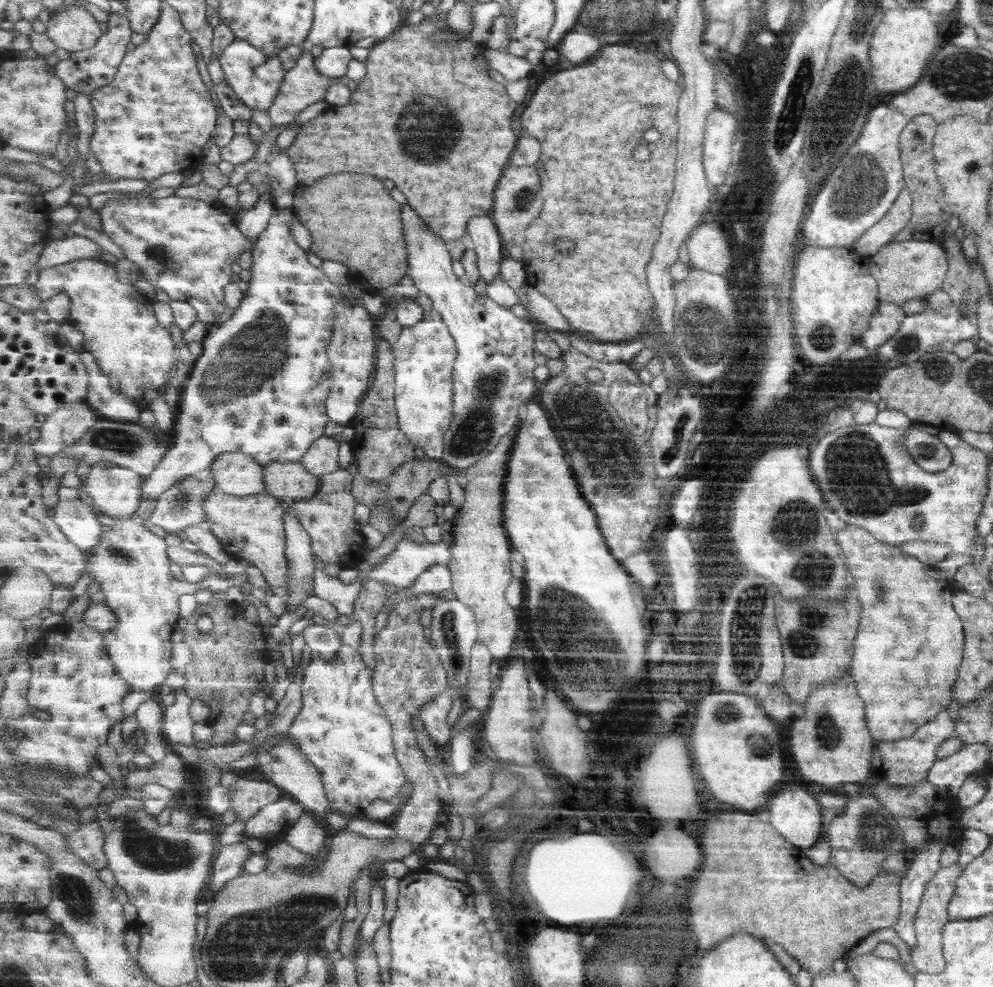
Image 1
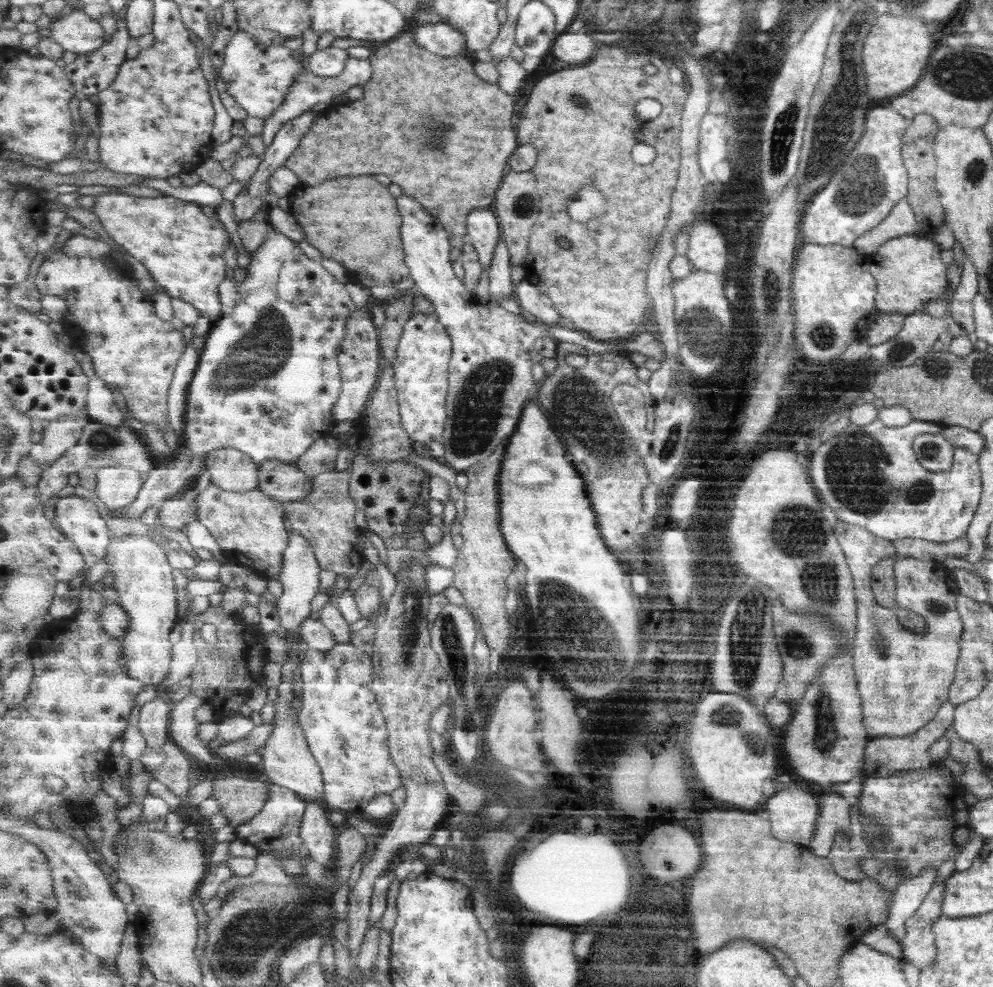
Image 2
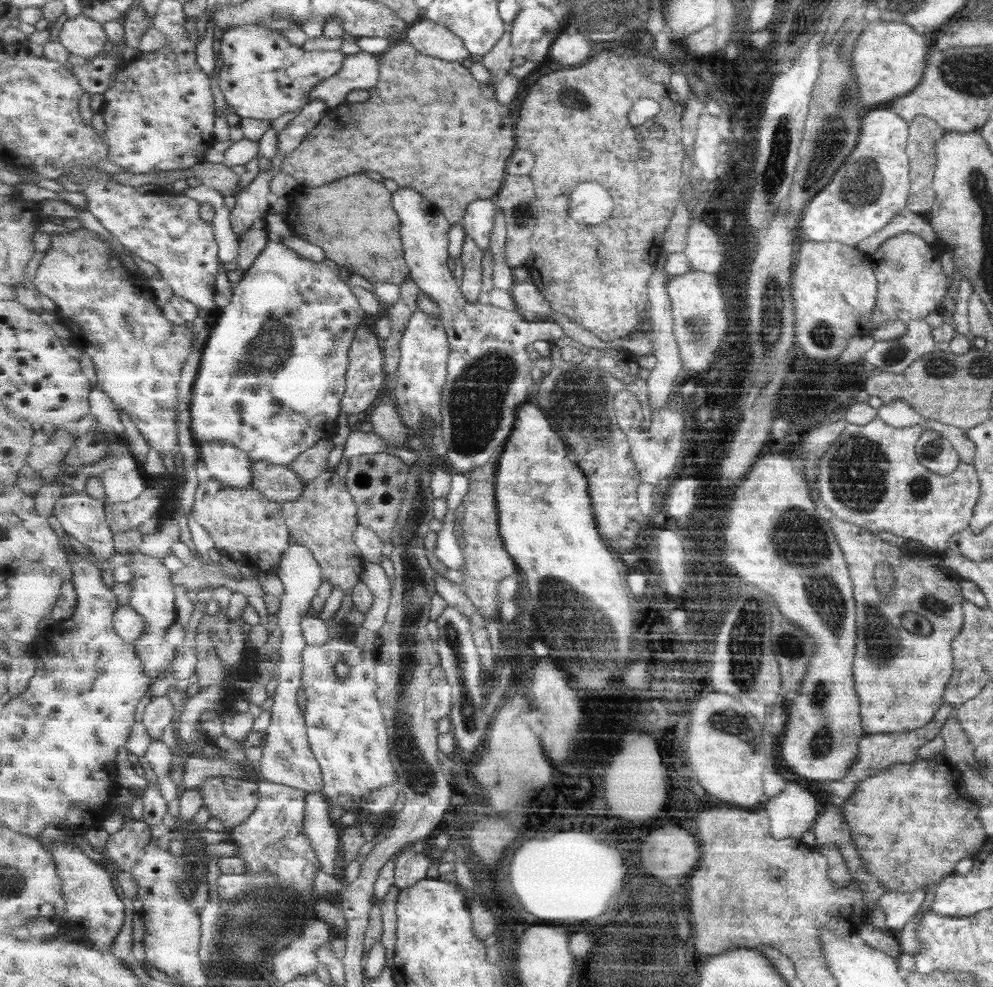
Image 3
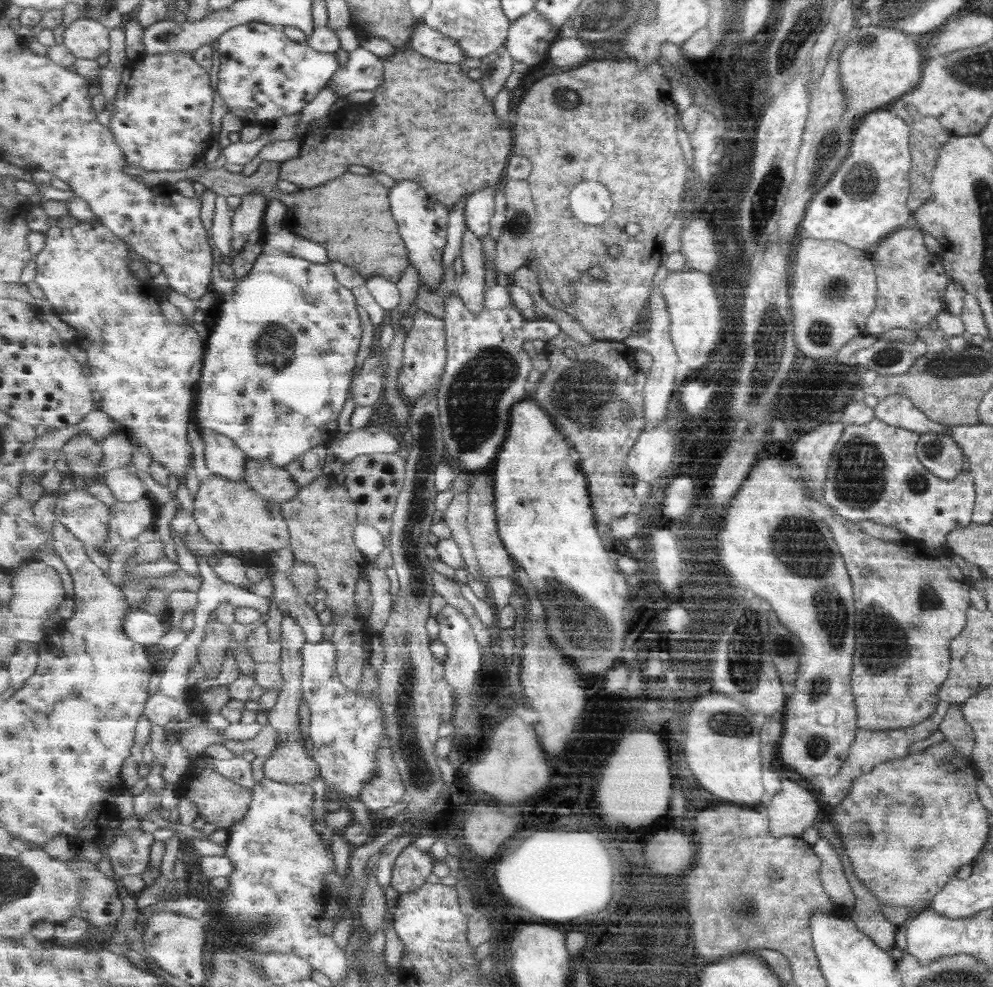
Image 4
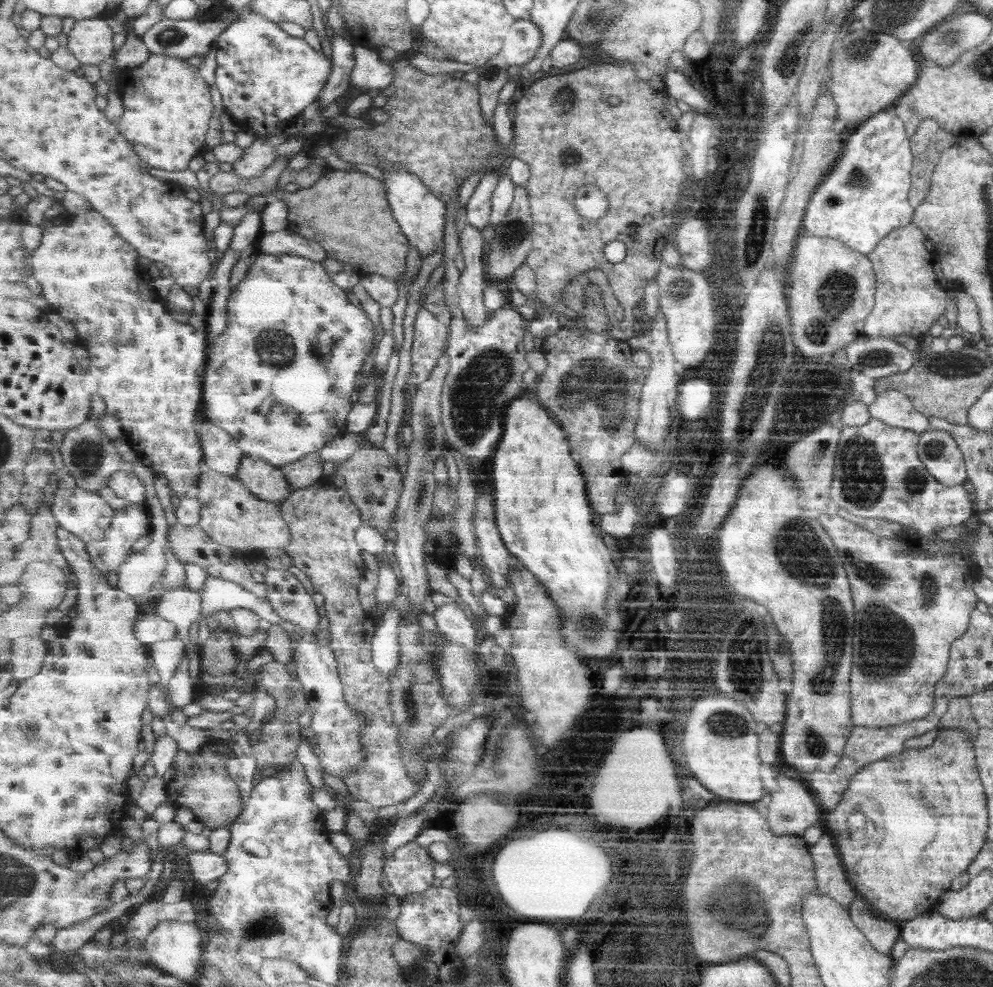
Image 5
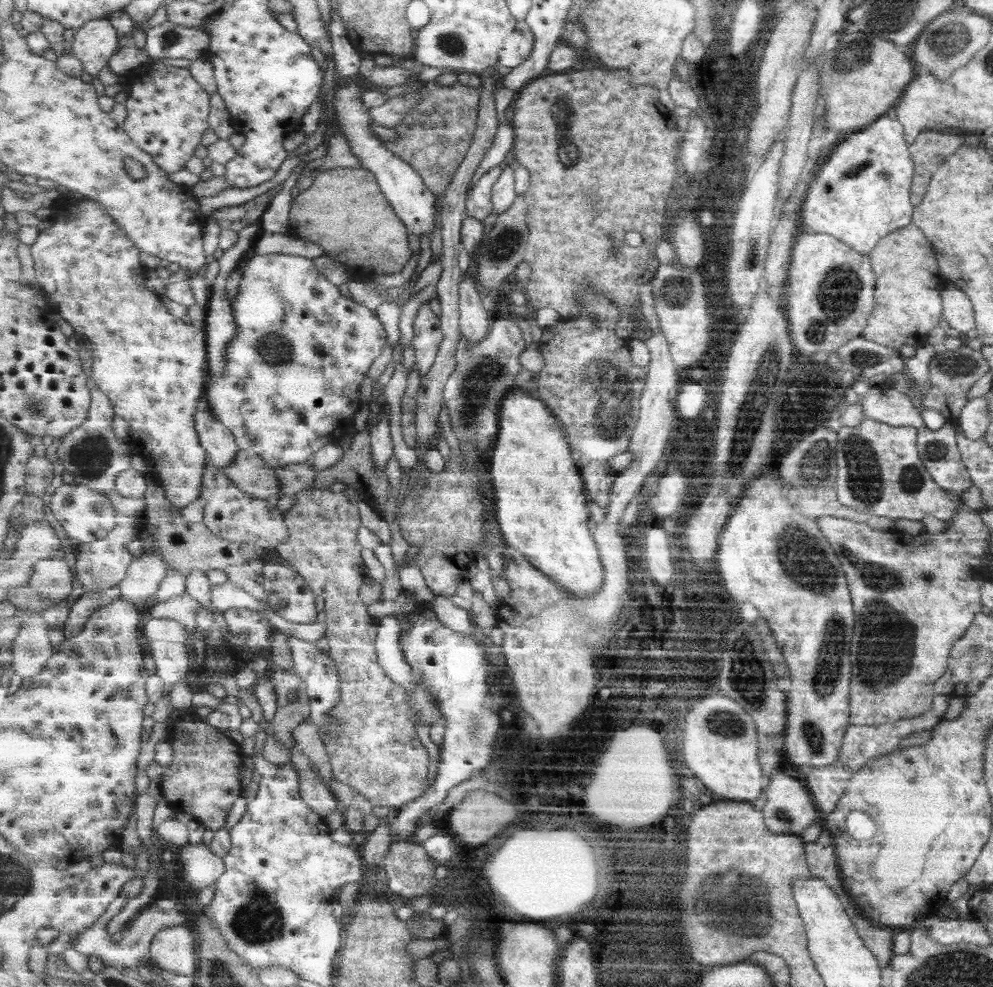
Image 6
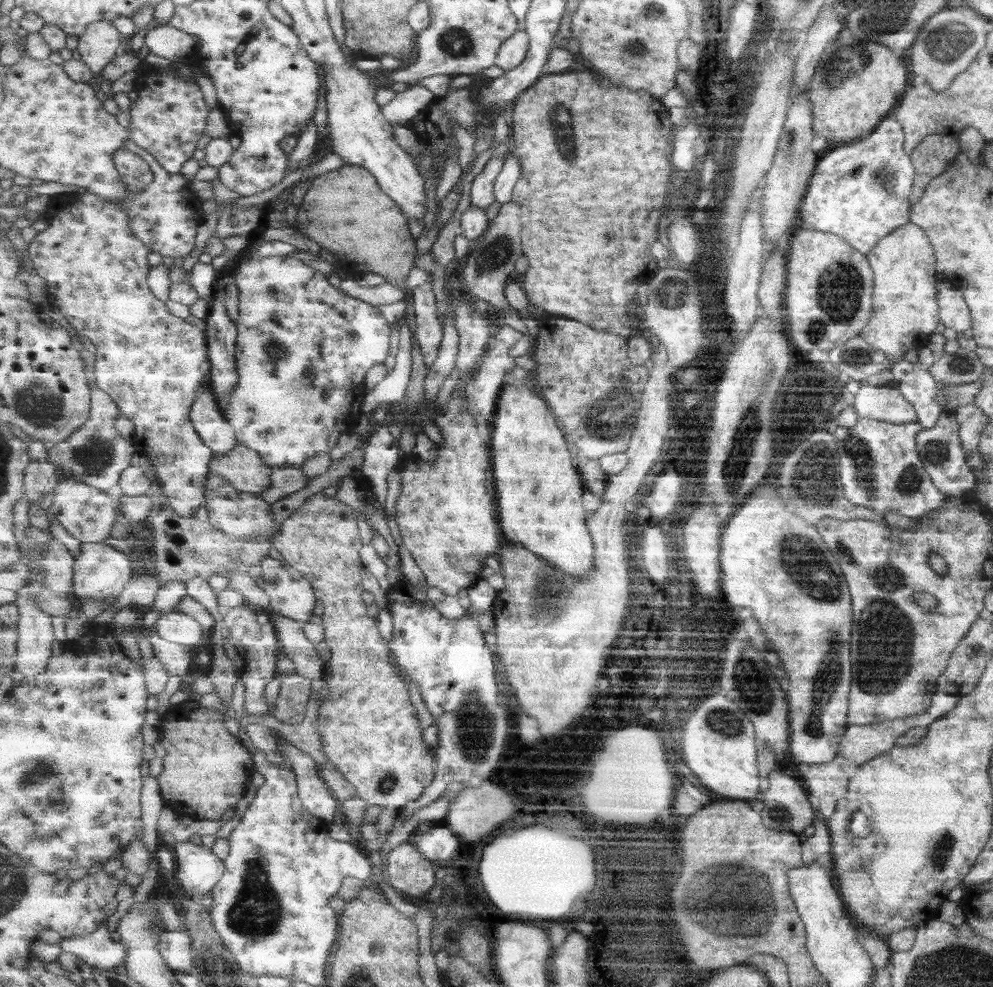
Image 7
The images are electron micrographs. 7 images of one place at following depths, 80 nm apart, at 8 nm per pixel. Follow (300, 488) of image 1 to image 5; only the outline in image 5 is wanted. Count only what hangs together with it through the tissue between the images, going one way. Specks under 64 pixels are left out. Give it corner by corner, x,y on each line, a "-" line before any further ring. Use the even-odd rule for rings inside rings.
252,456
242,458
239,470
235,476
260,499
281,503
294,491
290,489
289,481
281,467
273,466

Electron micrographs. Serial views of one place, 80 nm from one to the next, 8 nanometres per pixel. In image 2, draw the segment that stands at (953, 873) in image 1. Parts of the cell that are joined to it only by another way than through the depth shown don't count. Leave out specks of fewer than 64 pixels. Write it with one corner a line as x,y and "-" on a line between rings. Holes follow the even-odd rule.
944,881
932,883
921,905
906,921
905,936
898,939
902,952
902,960
910,962
920,971
932,967
935,958
935,943
931,925
943,915
941,897

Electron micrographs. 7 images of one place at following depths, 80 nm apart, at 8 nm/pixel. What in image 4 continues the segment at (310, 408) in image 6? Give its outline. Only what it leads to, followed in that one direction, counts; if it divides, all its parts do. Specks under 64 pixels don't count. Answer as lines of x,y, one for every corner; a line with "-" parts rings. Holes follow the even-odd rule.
268,250
263,252
255,261
251,272
237,282
234,287
234,294
226,298
226,301
220,304
220,308
219,321
211,326
211,331
207,336
206,343
209,345
209,350
204,356
204,364
198,373
196,432
200,439
202,436
213,432
221,434
221,436
227,436
227,438
234,440
239,448
243,449
249,459
268,460
278,467
286,467
290,462
303,456
305,452
332,440
335,434
339,433
337,422
339,422
341,410
345,408
347,398
349,398
350,386
354,379
353,370
355,370
355,364
357,364
361,338
363,338
363,326
361,326
361,320
359,320
357,300
355,300
353,292
337,282
333,270
327,264
317,264
285,252
279,253

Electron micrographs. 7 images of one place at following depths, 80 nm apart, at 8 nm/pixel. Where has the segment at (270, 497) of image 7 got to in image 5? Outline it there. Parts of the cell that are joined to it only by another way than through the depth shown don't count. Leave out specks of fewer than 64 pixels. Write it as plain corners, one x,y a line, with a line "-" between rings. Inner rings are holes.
318,452
307,454
305,458
286,464
281,469
293,491
307,488
323,478
323,462

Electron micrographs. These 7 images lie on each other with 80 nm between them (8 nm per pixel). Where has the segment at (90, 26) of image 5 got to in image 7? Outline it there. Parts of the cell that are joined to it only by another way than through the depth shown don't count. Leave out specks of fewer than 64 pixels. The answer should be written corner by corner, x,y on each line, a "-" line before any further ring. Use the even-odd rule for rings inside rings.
103,20
91,23
79,36
75,54
85,61
98,82
102,70
115,60
119,48
121,48
119,30
111,22

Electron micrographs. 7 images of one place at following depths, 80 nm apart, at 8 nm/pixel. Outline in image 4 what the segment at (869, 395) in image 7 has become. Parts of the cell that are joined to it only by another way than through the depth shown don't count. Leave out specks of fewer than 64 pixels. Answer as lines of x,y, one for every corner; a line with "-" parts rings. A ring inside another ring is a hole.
888,394
882,399
878,399
877,404
872,409
874,417
889,426
911,430
918,435
929,432
950,436
946,425
929,420
903,395

